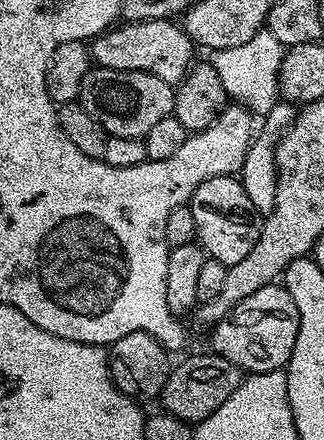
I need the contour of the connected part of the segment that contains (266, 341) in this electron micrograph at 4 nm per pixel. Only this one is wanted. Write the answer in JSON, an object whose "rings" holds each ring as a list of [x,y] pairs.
{"rings":[[[281,284],[268,285],[253,292],[242,302],[232,308],[226,318],[220,320],[212,327],[210,342],[213,353],[222,354],[232,364],[236,364],[243,372],[252,374],[263,374],[285,367],[287,360],[292,356],[292,348],[296,348],[296,336],[300,328],[300,316],[296,304],[292,304],[292,296],[288,296],[285,286]]]}

